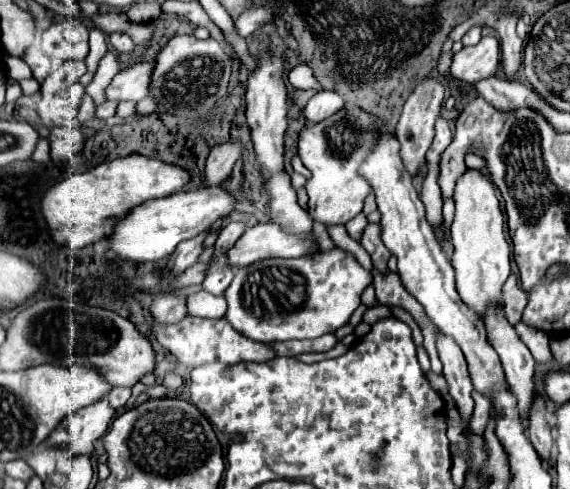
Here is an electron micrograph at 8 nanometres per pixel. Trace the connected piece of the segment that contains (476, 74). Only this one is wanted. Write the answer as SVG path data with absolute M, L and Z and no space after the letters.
M483 37L475 47L463 47L449 65L453 79L475 83L485 77L493 77L499 69L499 43L495 37Z

